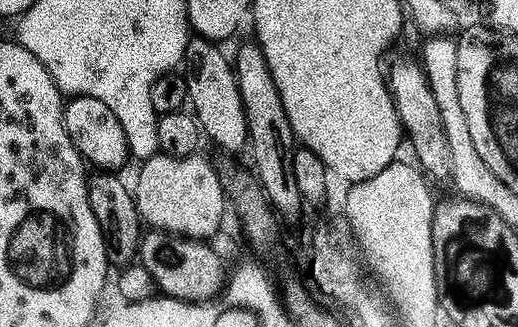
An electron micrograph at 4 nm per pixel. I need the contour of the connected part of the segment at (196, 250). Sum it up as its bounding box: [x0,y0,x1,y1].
[137,228,226,301]

